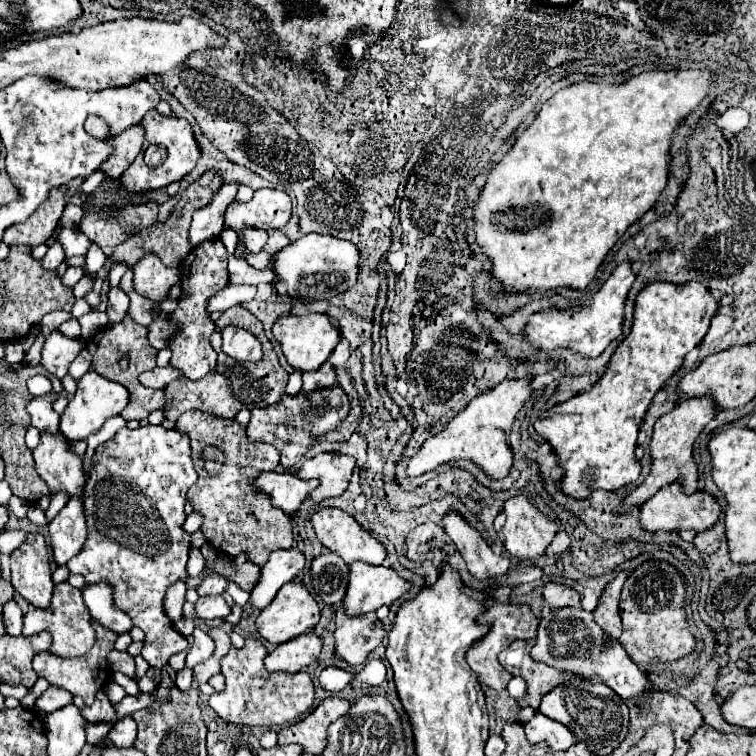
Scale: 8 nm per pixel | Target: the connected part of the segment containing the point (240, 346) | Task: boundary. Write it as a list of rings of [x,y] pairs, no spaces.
[[[225,327],[223,335],[223,353],[237,361],[259,361],[261,359],[261,343],[241,327]]]

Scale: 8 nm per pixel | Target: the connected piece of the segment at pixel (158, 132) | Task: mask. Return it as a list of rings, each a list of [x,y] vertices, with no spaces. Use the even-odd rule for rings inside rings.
[[[155,109],[149,111],[141,123],[139,123],[143,129],[145,129],[145,141],[143,141],[143,147],[141,147],[141,153],[137,155],[137,159],[131,163],[131,167],[127,171],[123,171],[121,175],[121,183],[123,183],[123,189],[127,193],[133,193],[133,195],[141,195],[145,191],[151,191],[151,189],[163,189],[175,181],[181,181],[185,175],[189,175],[197,163],[197,159],[201,157],[201,151],[193,139],[193,133],[191,133],[191,125],[185,121],[185,119],[177,119],[177,117],[161,117]],[[149,145],[161,145],[167,149],[167,159],[163,165],[159,167],[147,167],[145,161],[143,161],[143,153]]]

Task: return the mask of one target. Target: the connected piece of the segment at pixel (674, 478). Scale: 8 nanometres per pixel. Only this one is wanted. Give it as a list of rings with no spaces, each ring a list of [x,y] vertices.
[[[701,397],[701,399],[685,399],[685,401],[677,403],[673,407],[673,411],[669,411],[667,415],[657,419],[655,427],[653,427],[653,437],[651,437],[651,443],[649,443],[649,453],[651,453],[651,459],[653,459],[651,471],[645,477],[645,481],[639,487],[635,487],[623,499],[621,507],[617,511],[613,511],[613,513],[623,515],[625,511],[631,511],[633,507],[643,505],[661,487],[671,485],[671,483],[681,483],[685,495],[697,491],[699,471],[697,471],[697,465],[693,463],[693,443],[695,443],[697,435],[701,433],[701,429],[713,419],[713,415],[715,415],[715,409],[713,409],[713,403],[709,401],[709,397]]]

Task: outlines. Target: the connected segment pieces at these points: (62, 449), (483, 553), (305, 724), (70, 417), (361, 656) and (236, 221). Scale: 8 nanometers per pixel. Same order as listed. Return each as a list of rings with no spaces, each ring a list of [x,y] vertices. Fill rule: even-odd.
[[[41,435],[41,443],[33,449],[35,469],[47,483],[51,493],[67,493],[67,497],[81,497],[85,485],[85,473],[81,469],[81,457],[69,449],[63,435]]]
[[[447,513],[443,517],[443,529],[455,543],[457,551],[467,563],[467,571],[475,579],[483,581],[487,577],[499,577],[509,571],[509,559],[505,559],[503,555],[495,555],[487,539],[479,531],[469,527],[461,519],[461,515]]]
[[[325,699],[319,703],[319,707],[309,713],[303,721],[289,725],[289,727],[281,727],[277,733],[277,745],[289,745],[289,743],[297,743],[303,747],[305,753],[313,753],[319,755],[325,745],[327,745],[327,727],[331,721],[335,721],[337,717],[345,715],[349,711],[351,703],[347,699]]]
[[[87,371],[79,381],[77,381],[77,391],[75,397],[69,399],[63,415],[61,415],[61,423],[59,423],[59,431],[69,439],[69,441],[79,441],[79,439],[87,439],[91,433],[97,433],[101,429],[101,425],[109,419],[119,415],[125,405],[129,403],[129,393],[123,385],[113,383],[105,377],[101,377],[95,371]]]
[[[341,609],[335,613],[335,657],[351,667],[363,665],[367,655],[381,643],[385,631],[375,613],[347,617]]]
[[[259,189],[253,193],[253,199],[247,203],[231,203],[225,213],[225,227],[233,227],[235,231],[243,231],[243,227],[259,227],[259,229],[279,229],[291,217],[291,197],[277,189]]]

